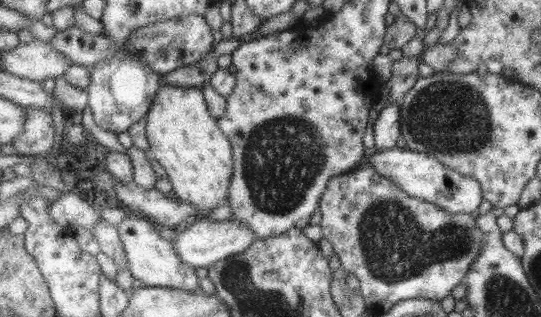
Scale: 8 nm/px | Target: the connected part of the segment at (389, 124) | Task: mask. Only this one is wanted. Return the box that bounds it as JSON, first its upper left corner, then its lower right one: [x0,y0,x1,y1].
[373,103,400,151]

